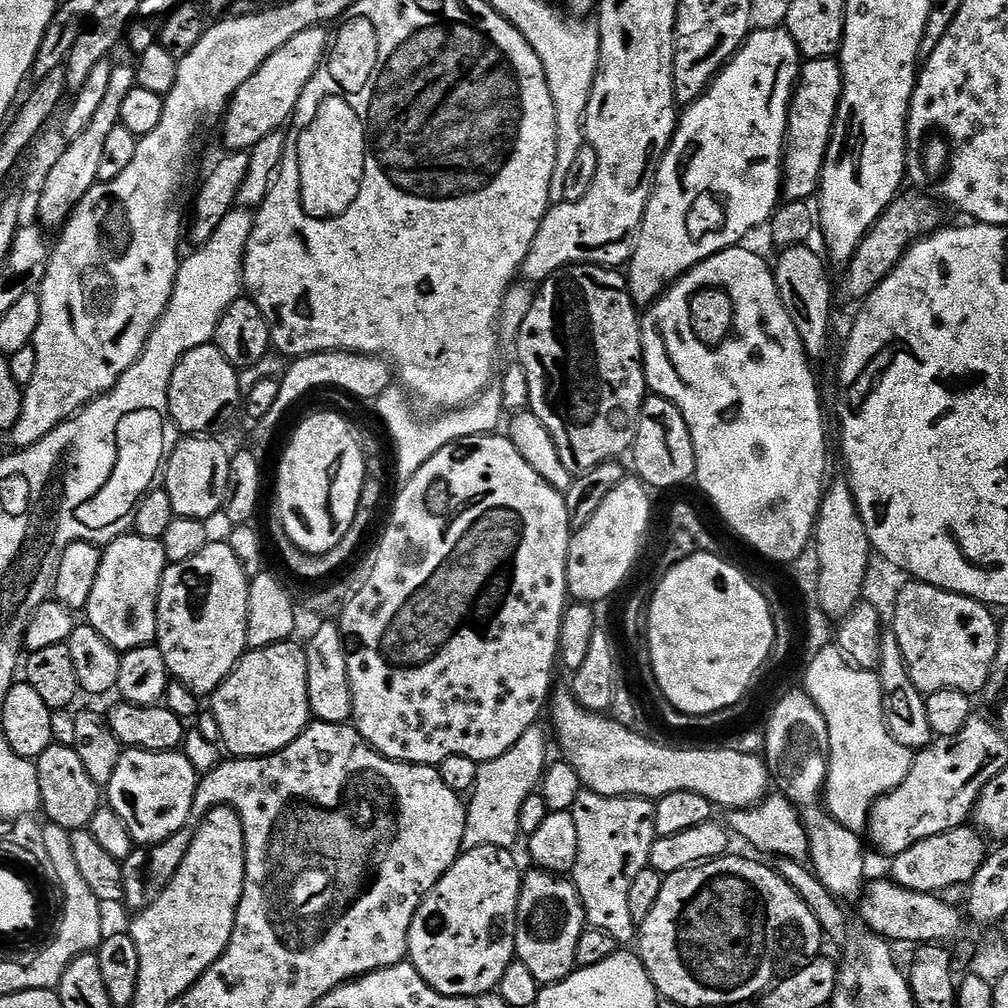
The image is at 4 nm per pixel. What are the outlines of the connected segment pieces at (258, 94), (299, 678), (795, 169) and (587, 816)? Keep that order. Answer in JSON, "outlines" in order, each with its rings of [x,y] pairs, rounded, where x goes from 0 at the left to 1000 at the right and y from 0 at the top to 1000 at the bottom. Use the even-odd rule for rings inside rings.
{"outlines":[[[[321,26],[305,28],[300,34],[292,34],[288,42],[284,42],[247,79],[240,81],[240,85],[230,95],[229,100],[221,114],[222,119],[222,147],[226,149],[248,149],[264,133],[283,126],[282,122],[291,118],[294,103],[300,97],[300,89],[312,77],[317,64],[323,59],[327,48],[327,32]]],[[[275,637],[243,646],[234,664],[209,688],[208,708],[218,721],[218,734],[230,742],[251,742],[251,747],[265,748],[283,742],[299,730],[308,717],[306,700],[306,649],[291,637]]],[[[832,59],[802,60],[795,66],[794,78],[786,97],[782,113],[780,140],[780,179],[786,183],[799,183],[806,188],[813,182],[821,143],[825,140],[825,127],[829,124],[829,111],[833,108],[833,94],[837,91],[837,68]]],[[[579,784],[576,785],[575,791],[571,793],[565,805],[569,812],[569,817],[573,819],[573,851],[570,859],[567,860],[565,872],[571,878],[575,893],[579,897],[579,907],[582,916],[586,920],[601,923],[601,927],[609,927],[609,931],[616,935],[622,935],[622,933],[630,934],[633,929],[633,919],[628,915],[625,907],[625,879],[628,878],[629,871],[633,871],[634,864],[644,860],[647,851],[647,837],[653,831],[651,828],[651,799],[642,790],[602,790],[586,784]]]]}

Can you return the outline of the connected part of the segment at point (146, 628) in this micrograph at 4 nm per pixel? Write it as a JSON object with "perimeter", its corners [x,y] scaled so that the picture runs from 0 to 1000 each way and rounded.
{"perimeter":[[[119,532],[100,549],[97,573],[85,600],[86,616],[94,621],[119,648],[147,641],[155,635],[155,602],[163,565],[169,557],[154,532]]]}

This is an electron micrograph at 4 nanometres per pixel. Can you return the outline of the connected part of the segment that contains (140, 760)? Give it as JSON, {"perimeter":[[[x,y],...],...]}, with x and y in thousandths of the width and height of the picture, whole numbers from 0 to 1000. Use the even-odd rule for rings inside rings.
{"perimeter":[[[131,740],[120,745],[117,760],[105,779],[105,794],[133,822],[138,836],[140,833],[154,839],[189,814],[195,777],[195,764],[182,745]]]}

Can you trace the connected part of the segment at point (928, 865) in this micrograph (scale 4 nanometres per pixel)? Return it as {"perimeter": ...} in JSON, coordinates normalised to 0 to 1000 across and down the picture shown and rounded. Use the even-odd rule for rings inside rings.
{"perimeter":[[[960,820],[944,821],[941,825],[912,833],[884,854],[884,870],[896,881],[926,887],[936,886],[936,881],[944,881],[947,877],[959,878],[982,846],[981,839],[976,838],[977,826],[971,820]]]}

